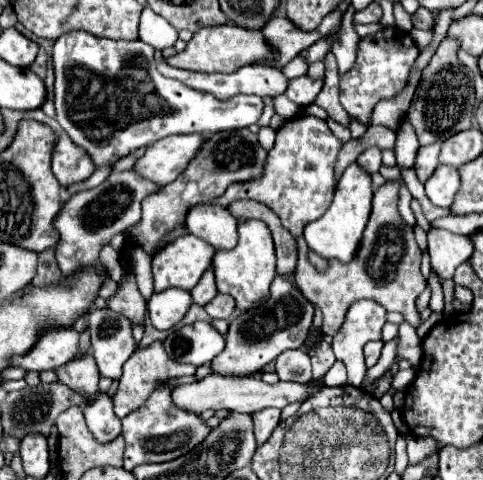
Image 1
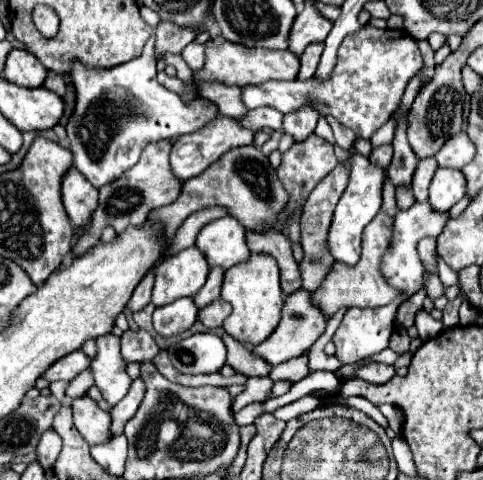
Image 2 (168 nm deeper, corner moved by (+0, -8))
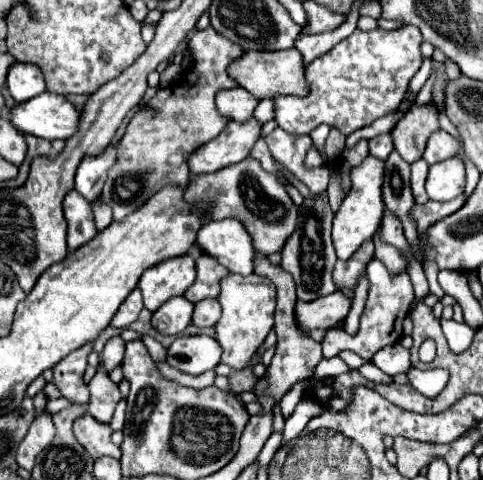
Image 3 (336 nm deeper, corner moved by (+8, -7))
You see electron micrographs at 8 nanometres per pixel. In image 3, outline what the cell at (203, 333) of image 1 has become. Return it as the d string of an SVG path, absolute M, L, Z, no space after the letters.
M194 335L178 337L168 349L168 365L188 373L200 375L220 363L220 345L214 337Z

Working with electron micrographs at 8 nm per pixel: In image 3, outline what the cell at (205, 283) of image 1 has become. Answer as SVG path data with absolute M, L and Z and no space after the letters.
M202 253L196 259L196 271L198 271L196 281L184 293L184 297L192 303L198 303L208 297L218 297L220 295L220 281L230 275L230 271L226 267L216 263L216 259L212 259L206 253Z

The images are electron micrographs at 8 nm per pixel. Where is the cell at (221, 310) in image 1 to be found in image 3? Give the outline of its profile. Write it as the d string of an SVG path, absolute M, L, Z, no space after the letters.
M204 299L204 301L196 303L194 315L192 315L192 323L196 327L212 327L218 323L218 319L220 319L218 299Z

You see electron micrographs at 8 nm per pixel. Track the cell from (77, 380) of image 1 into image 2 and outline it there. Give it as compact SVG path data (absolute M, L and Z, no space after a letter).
M88 394L72 400L74 424L80 434L88 440L88 444L98 444L108 440L110 436L110 414L98 406L94 398Z

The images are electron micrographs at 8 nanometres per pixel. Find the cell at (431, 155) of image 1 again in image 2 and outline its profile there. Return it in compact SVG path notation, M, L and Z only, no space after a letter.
M424 158L418 162L414 178L412 178L412 192L418 202L428 200L428 186L430 186L430 180L432 180L436 168L438 168L438 164L434 158Z

